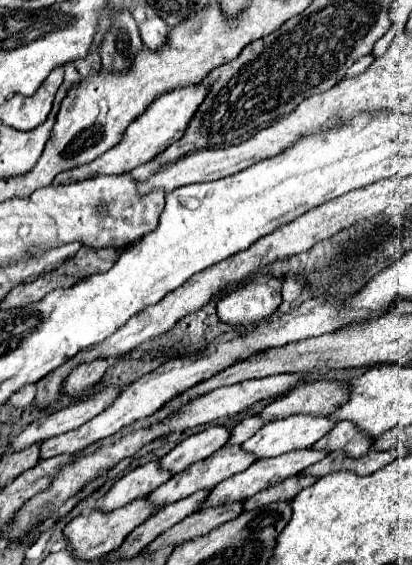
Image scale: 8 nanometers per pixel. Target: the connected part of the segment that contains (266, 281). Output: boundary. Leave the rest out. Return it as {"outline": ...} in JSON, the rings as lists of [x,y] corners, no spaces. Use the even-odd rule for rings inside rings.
{"outline":[[[256,276],[244,288],[232,290],[224,296],[216,310],[226,324],[256,324],[272,316],[282,304],[282,282],[272,276]]]}

